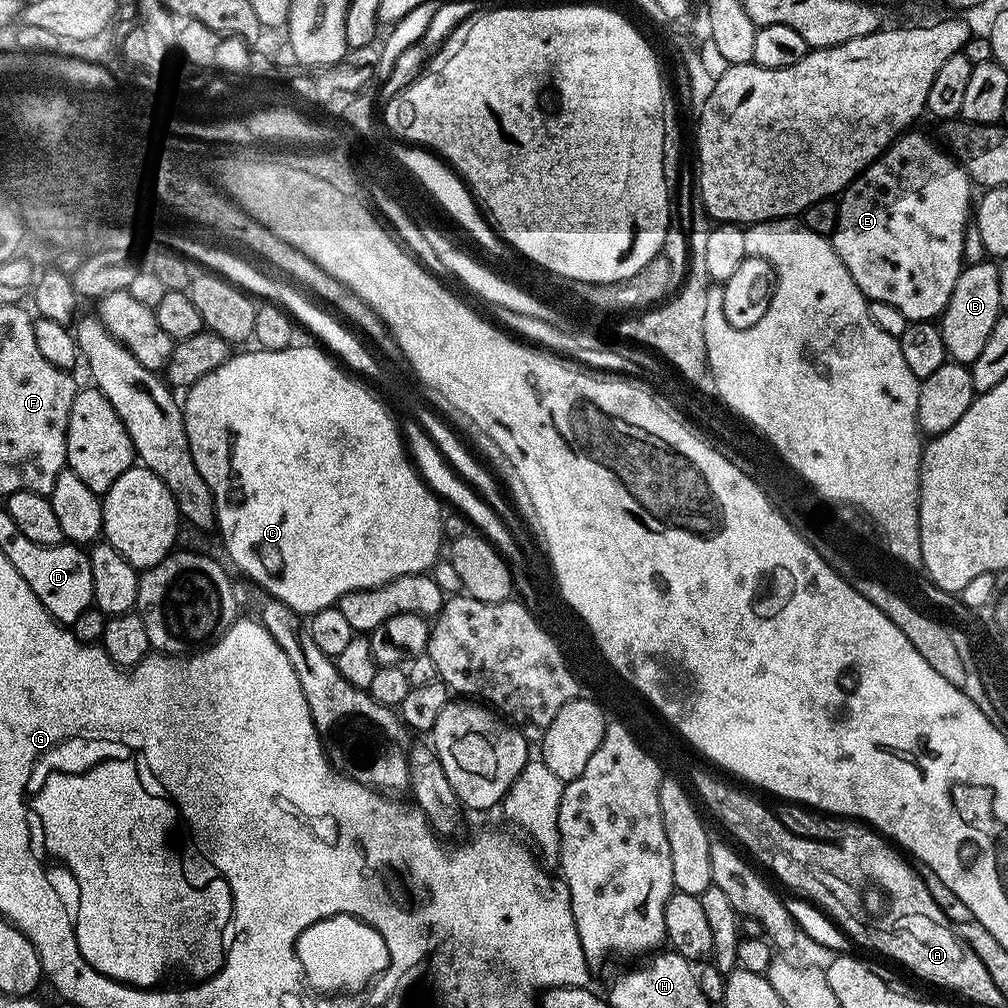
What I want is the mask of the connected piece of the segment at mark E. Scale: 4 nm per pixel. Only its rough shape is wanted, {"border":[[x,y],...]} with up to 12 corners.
{"border":[[909,130],[830,237],[873,305],[944,315],[974,185]]}

